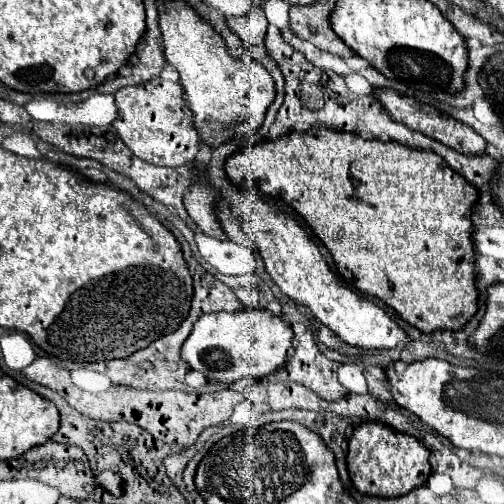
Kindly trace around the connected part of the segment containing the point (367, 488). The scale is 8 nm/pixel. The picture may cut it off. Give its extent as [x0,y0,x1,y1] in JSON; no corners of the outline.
[346,422,430,498]

